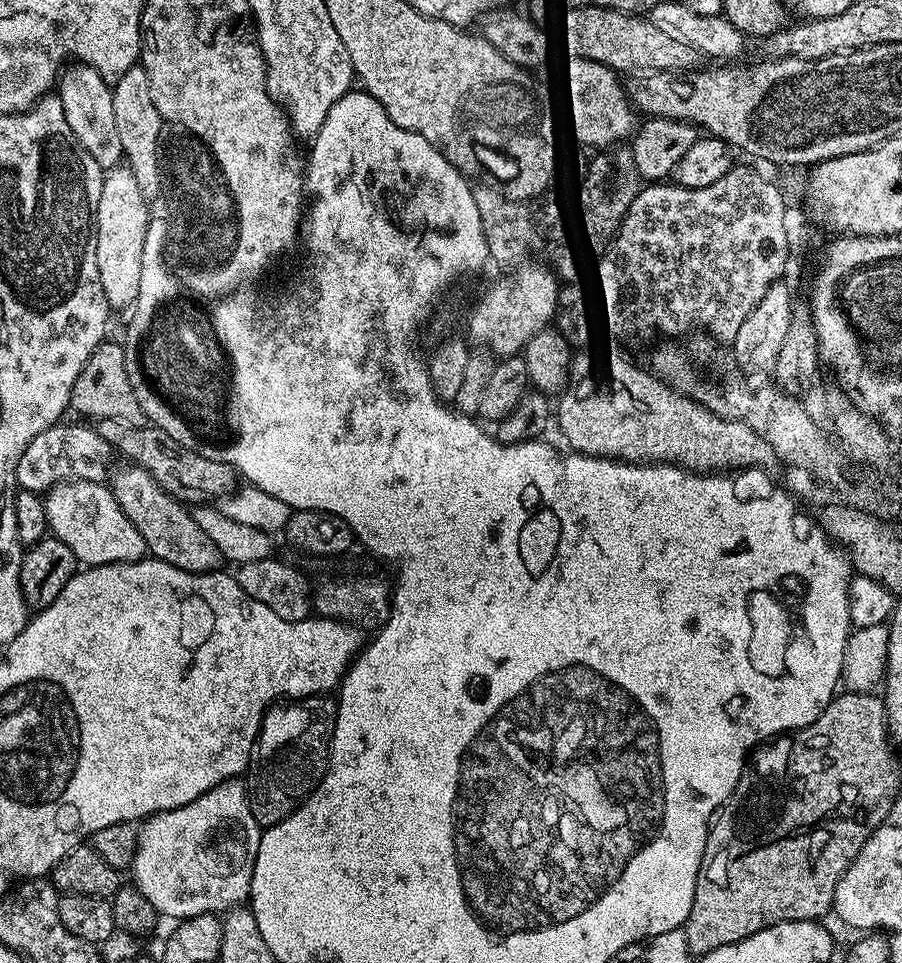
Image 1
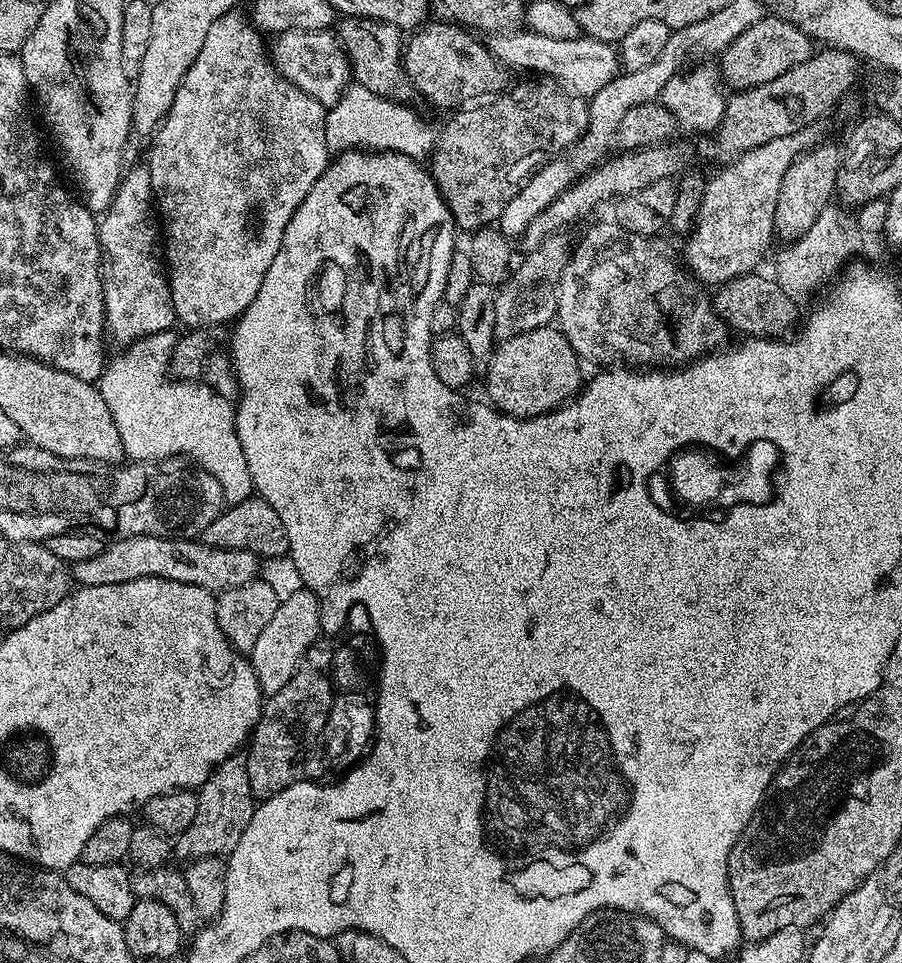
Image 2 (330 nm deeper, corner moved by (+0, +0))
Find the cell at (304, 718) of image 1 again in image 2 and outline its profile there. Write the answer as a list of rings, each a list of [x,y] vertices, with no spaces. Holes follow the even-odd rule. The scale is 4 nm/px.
[[[298,670],[278,690],[278,694],[267,697],[260,709],[260,720],[253,728],[250,743],[246,748],[246,761],[249,770],[250,790],[256,798],[267,798],[286,790],[291,784],[297,783],[298,771],[301,767],[305,752],[312,743],[320,738],[321,732],[328,722],[328,711],[334,706],[332,700],[332,684],[320,672],[304,672]]]

